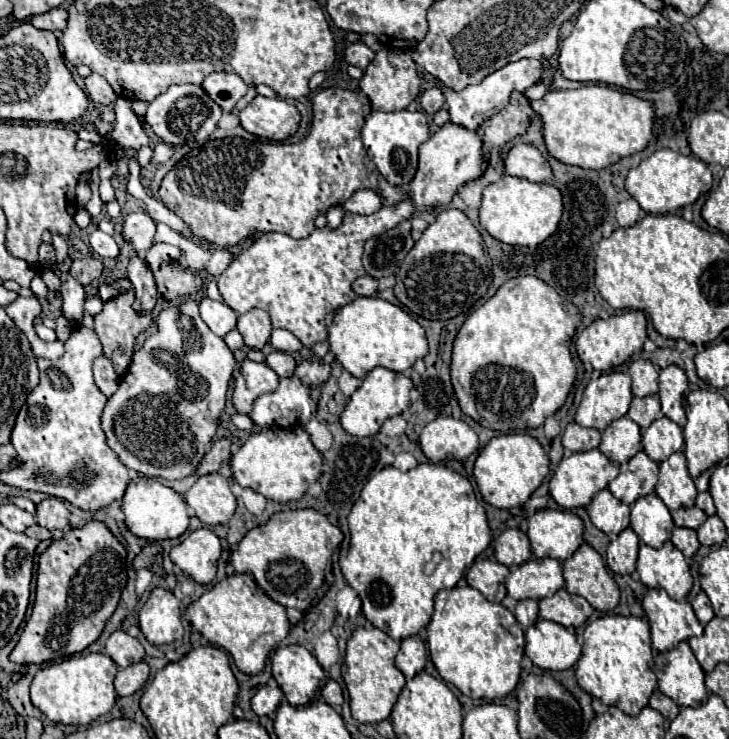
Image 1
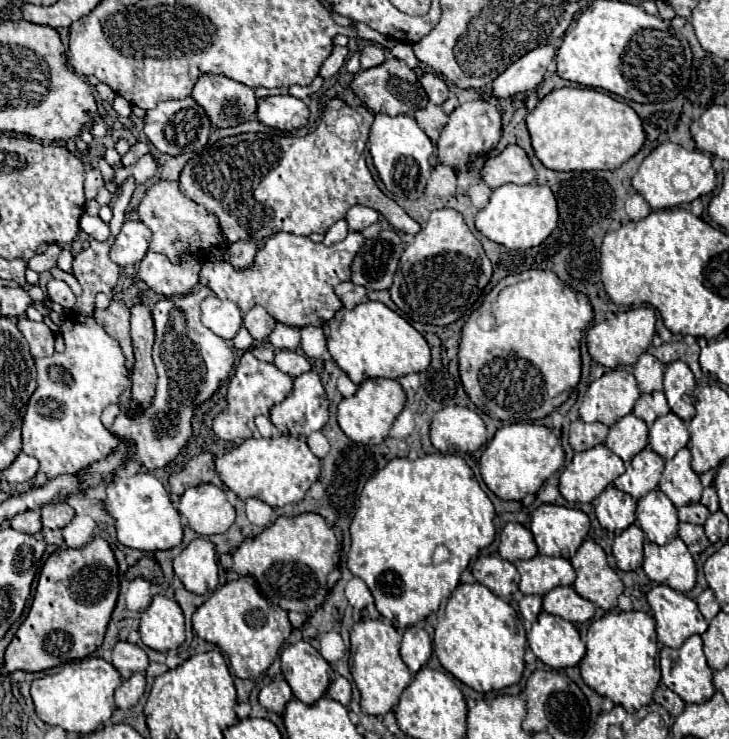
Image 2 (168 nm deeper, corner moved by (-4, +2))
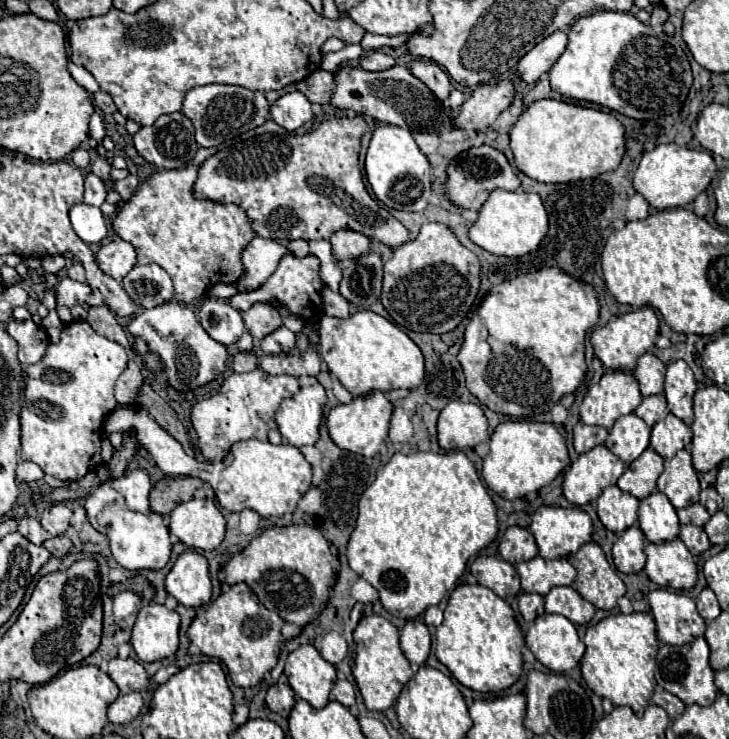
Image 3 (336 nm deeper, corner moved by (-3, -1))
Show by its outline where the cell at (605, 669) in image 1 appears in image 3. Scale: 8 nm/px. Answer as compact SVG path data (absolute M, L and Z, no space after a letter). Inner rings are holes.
M649 613L609 615L595 627L589 627L583 639L587 651L581 659L581 673L595 695L609 699L613 705L627 705L637 717L643 715L655 689L659 641L655 623Z

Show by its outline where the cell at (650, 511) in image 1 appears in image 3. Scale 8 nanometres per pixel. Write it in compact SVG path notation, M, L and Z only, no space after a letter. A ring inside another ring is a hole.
M655 491L639 501L639 525L651 543L673 541L679 535L679 519L669 499Z

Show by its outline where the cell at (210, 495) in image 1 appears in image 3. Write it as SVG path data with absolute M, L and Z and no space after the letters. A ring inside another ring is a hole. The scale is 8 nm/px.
M191 499L171 511L169 531L187 547L209 551L225 537L225 517L213 499Z

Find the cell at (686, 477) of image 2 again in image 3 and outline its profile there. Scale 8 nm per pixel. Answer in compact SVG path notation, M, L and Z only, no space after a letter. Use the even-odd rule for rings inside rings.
M681 449L673 459L665 461L665 471L657 479L657 489L669 497L675 509L699 501L699 479L689 451Z

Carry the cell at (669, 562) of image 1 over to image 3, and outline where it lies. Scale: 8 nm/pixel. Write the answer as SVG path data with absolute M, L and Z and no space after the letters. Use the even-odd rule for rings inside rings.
M681 539L663 545L649 543L645 555L645 573L653 583L671 589L691 589L695 585L697 565Z

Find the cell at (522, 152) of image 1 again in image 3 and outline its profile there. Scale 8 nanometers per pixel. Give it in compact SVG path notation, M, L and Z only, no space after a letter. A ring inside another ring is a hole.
M489 145L473 147L473 149L461 153L459 157L455 157L451 161L447 173L449 173L447 195L455 205L459 205L463 209L481 209L483 203L487 201L487 197L491 195L491 191L497 187L507 189L507 191L517 191L521 187L521 181L519 181L515 169L511 167L509 159L505 157L505 153L501 153L499 149L493 149Z

